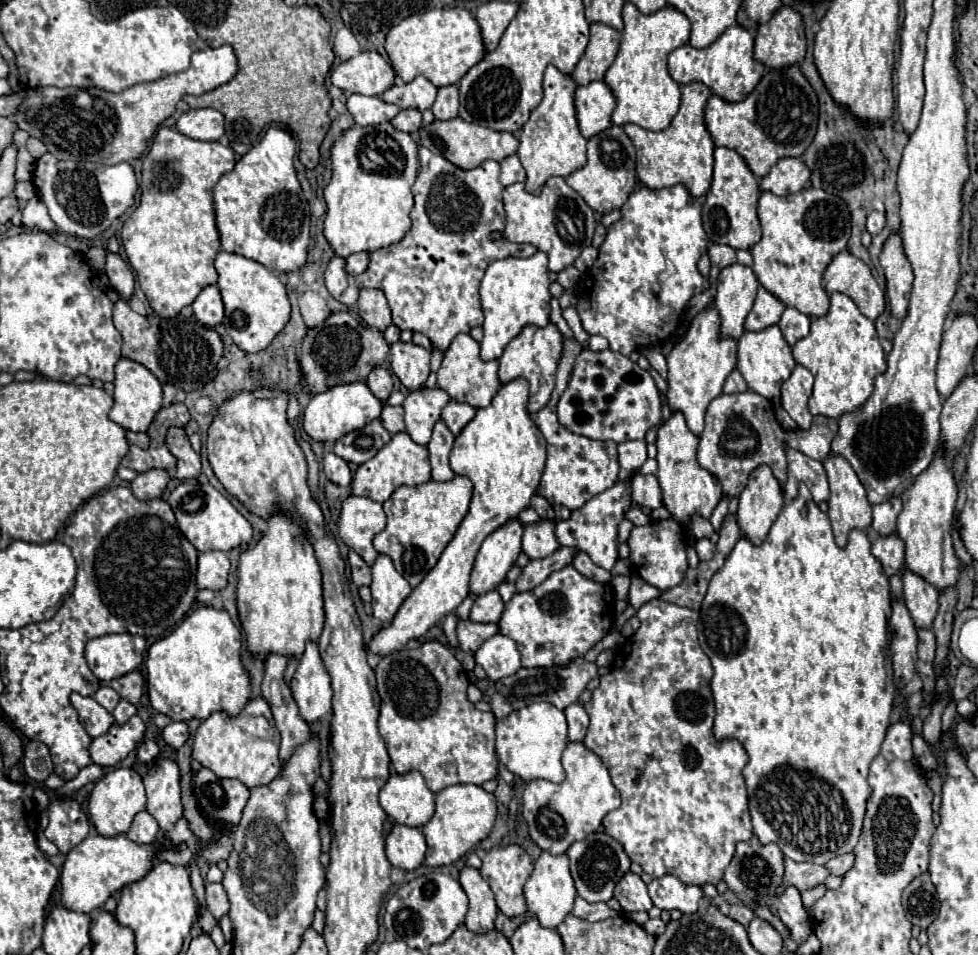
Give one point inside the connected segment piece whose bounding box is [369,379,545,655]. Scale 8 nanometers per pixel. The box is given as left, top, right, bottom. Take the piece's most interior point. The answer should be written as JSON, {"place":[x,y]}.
{"place":[502,452]}

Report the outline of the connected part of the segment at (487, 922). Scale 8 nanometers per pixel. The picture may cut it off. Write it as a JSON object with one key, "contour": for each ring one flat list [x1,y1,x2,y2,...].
{"contour":[[465,867,461,871,459,883,469,897,469,913,465,919,465,927,475,933,487,933,487,931,495,929,497,905,493,899,493,891,483,881,479,871]]}

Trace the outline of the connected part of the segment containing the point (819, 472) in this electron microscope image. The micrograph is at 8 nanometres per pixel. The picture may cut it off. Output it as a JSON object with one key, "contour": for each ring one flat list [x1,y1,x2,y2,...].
{"contour":[[787,449,787,483,785,483,785,497,795,499,799,493,799,483,807,483,811,491,811,501,821,503,829,499,829,483,827,473,821,461,815,461,801,451]]}

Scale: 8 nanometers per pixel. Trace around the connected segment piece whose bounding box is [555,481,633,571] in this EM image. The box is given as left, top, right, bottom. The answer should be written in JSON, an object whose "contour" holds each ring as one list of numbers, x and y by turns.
{"contour":[[623,481,615,483,611,489,591,497,581,509,573,511,567,521,559,521,555,527,555,535,561,546,577,547,587,553,591,561,607,571,613,569,617,561,617,525,623,519,623,513,631,505,631,487]]}

